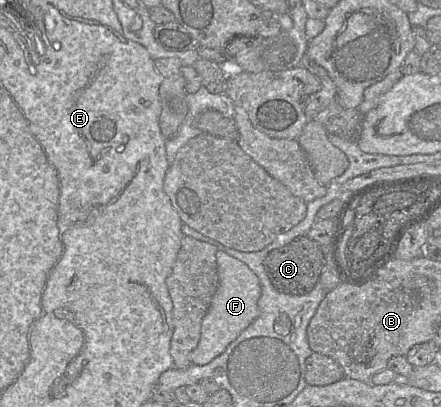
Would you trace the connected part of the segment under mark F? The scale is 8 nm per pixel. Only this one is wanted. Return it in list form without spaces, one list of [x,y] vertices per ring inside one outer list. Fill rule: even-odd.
[[[219,250],[216,252],[218,288],[202,320],[200,340],[190,352],[194,365],[206,365],[221,355],[259,315],[258,300],[261,286],[257,275],[243,262]]]

